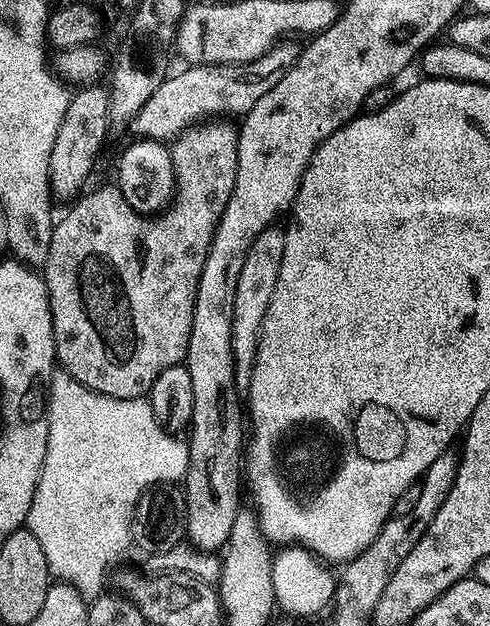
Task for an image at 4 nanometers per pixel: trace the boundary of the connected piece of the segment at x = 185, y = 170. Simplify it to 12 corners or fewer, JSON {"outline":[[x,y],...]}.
{"outline":[[238,129],[173,142],[176,204],[114,183],[52,231],[54,356],[146,397],[185,362]]}

